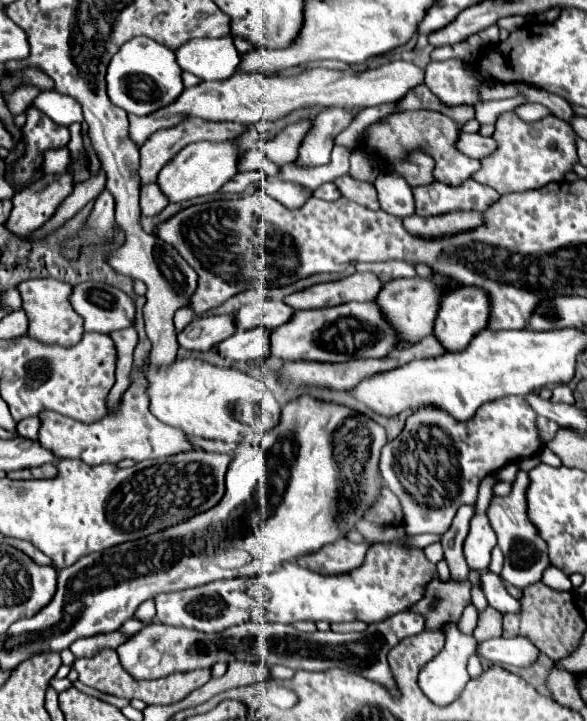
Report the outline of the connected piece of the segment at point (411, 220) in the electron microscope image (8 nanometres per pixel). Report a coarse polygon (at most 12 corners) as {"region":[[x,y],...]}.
{"region":[[483,212],[409,216],[405,230],[425,240],[485,224]]}

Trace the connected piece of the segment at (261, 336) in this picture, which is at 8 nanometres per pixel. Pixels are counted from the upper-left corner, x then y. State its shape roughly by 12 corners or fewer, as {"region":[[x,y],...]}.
{"region":[[269,328],[237,330],[217,344],[229,360],[265,360]]}

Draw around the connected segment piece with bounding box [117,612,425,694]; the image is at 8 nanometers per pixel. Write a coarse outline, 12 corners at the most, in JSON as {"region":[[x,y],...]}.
{"region":[[401,612],[365,632],[153,622],[117,648],[137,680],[265,662],[345,668],[397,692],[387,652],[423,632]]}

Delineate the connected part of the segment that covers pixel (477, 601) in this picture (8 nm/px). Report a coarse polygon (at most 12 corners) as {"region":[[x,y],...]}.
{"region":[[469,572],[471,602],[481,612],[487,598],[481,590],[479,572]]}

